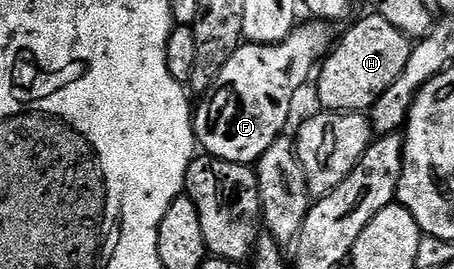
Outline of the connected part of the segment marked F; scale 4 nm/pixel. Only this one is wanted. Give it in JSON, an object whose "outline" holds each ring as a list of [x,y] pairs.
{"outline":[[[312,18],[307,21],[309,24],[301,23],[299,26],[293,28],[290,35],[282,42],[277,44],[249,44],[247,42],[241,43],[238,50],[234,50],[234,54],[230,54],[230,62],[226,62],[226,66],[222,66],[222,70],[218,74],[218,78],[213,82],[210,91],[207,94],[199,97],[198,103],[194,108],[194,115],[192,117],[192,129],[196,132],[196,143],[207,155],[225,160],[226,162],[234,162],[235,164],[246,164],[249,166],[255,165],[262,158],[262,154],[266,154],[266,150],[270,150],[270,146],[274,146],[274,142],[281,139],[284,127],[288,124],[288,119],[292,116],[292,99],[300,92],[300,87],[304,83],[313,79],[314,73],[317,71],[318,65],[323,61],[324,57],[328,55],[330,49],[334,44],[334,35],[332,36],[333,25],[331,23]]]}

